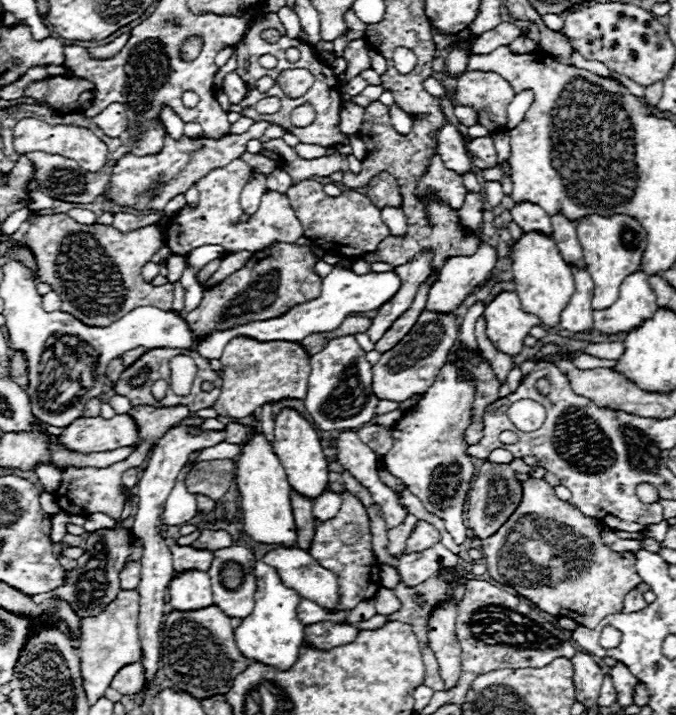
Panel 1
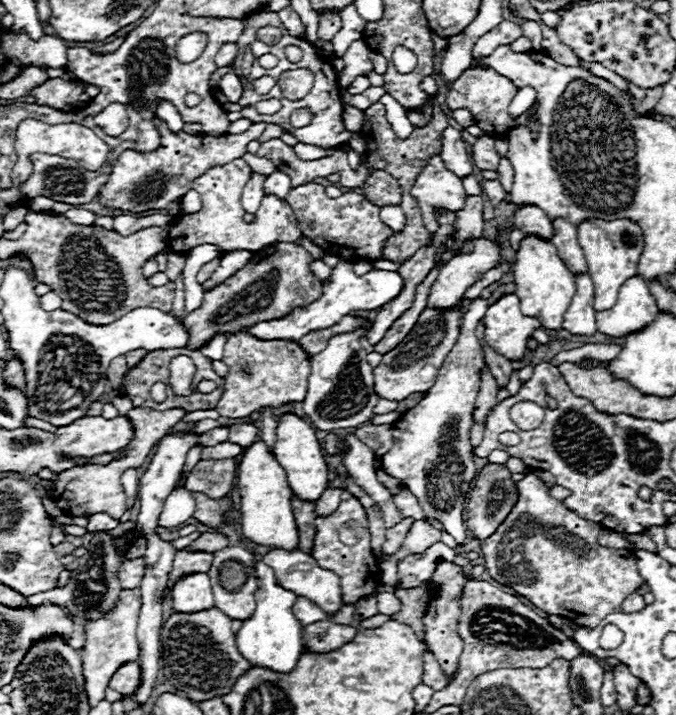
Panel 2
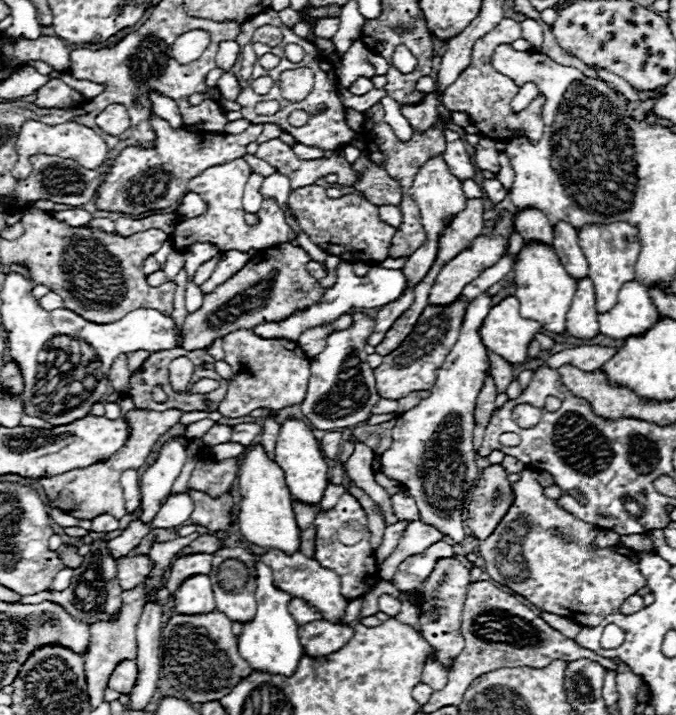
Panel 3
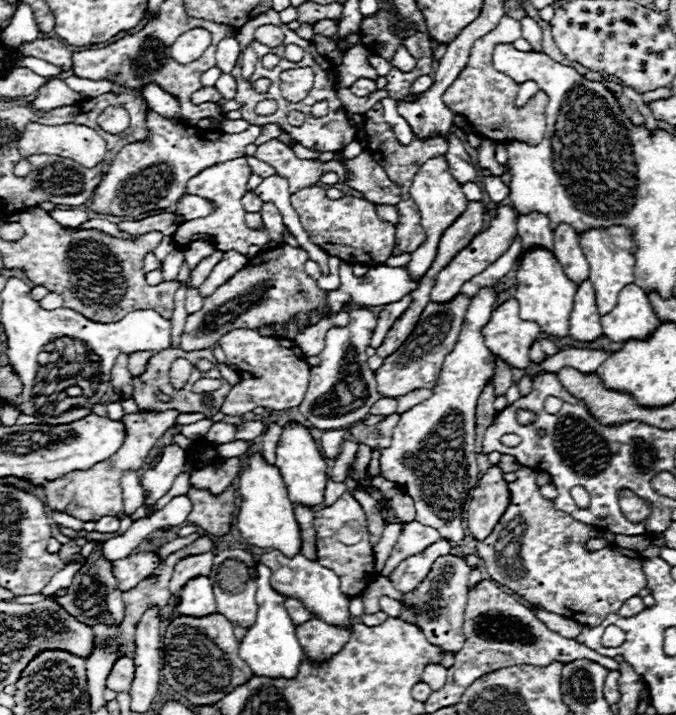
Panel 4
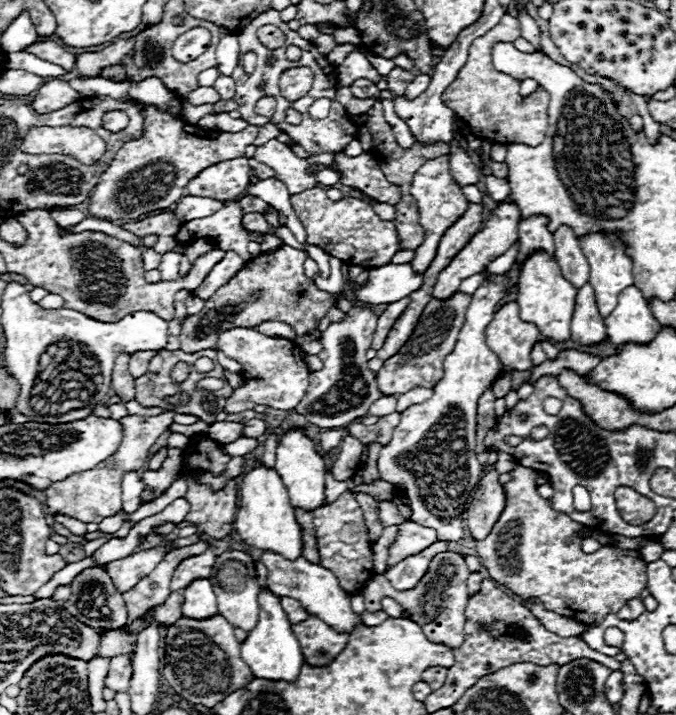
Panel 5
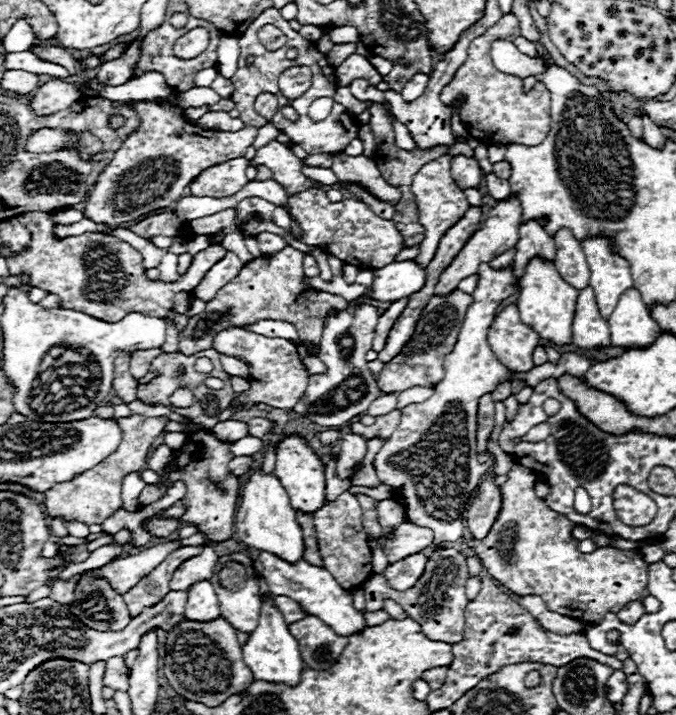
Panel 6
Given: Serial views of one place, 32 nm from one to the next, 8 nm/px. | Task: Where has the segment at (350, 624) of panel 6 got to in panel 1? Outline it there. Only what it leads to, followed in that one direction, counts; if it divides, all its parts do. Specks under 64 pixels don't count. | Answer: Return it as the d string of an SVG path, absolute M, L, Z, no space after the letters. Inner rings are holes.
M276 548L276 550L270 550L262 560L266 560L266 564L270 564L278 572L282 584L286 584L286 588L294 588L298 592L298 596L316 602L318 606L322 606L328 612L338 606L338 602L340 602L338 576L334 572L322 568L318 564L318 560L314 560L308 552L304 552L300 548Z

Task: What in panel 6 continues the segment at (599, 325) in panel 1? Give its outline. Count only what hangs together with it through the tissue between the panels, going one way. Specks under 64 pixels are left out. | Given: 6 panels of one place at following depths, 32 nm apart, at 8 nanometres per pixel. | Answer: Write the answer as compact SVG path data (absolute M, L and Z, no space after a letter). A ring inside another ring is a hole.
M630 288L620 296L608 324L612 346L618 348L648 348L660 336L660 328L648 314L636 288Z

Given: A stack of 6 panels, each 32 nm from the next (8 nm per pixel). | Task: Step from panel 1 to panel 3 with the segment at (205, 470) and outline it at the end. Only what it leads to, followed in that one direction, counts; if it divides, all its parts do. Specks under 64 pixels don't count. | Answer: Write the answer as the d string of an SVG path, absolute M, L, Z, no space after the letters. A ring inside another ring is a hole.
M238 460L198 462L190 476L188 488L208 492L210 496L220 496L226 490L230 490L230 486L234 484L234 480L238 476L238 468L240 468Z

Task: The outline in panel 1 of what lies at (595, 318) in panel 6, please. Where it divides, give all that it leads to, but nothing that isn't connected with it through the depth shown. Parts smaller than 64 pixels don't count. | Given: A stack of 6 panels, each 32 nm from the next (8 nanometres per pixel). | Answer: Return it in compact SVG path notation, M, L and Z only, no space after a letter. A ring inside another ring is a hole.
M574 270L576 292L570 298L570 304L562 312L560 326L570 332L590 332L594 328L592 318L592 296L594 296L594 282L586 270Z

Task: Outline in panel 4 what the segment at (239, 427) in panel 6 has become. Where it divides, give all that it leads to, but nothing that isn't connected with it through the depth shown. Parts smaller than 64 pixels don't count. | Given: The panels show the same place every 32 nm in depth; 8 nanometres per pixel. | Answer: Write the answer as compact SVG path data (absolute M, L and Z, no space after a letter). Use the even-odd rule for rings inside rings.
M214 422L212 428L206 432L206 440L210 440L212 444L226 444L232 442L234 436L238 432L236 424L226 424L226 422Z

